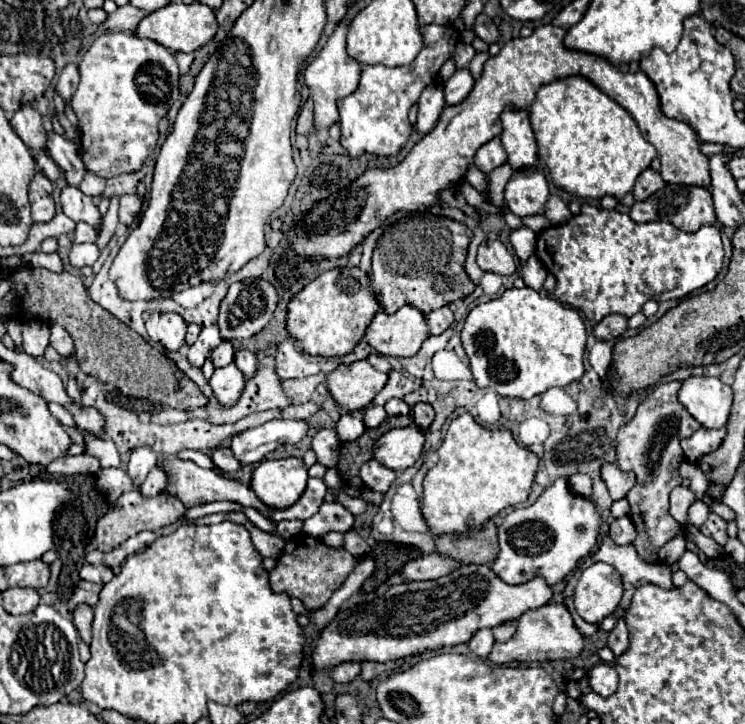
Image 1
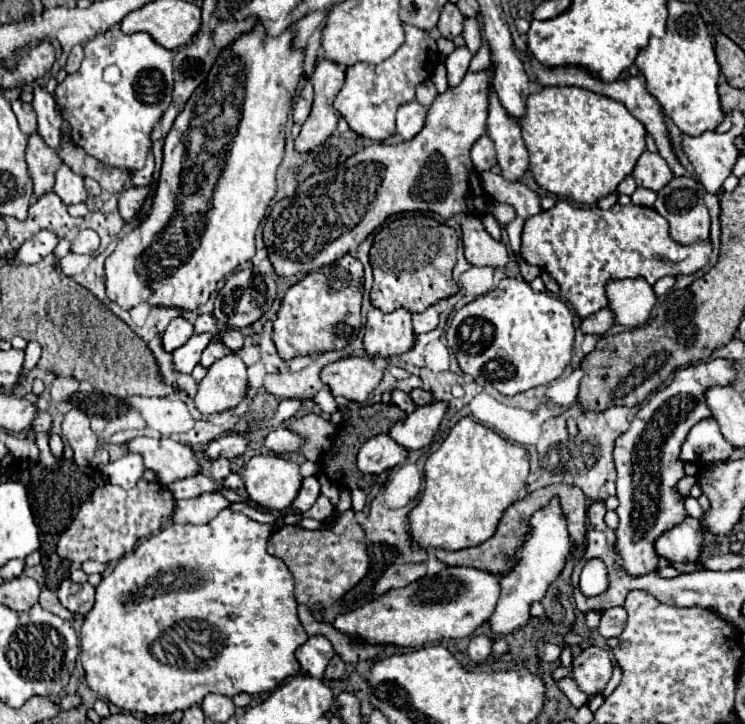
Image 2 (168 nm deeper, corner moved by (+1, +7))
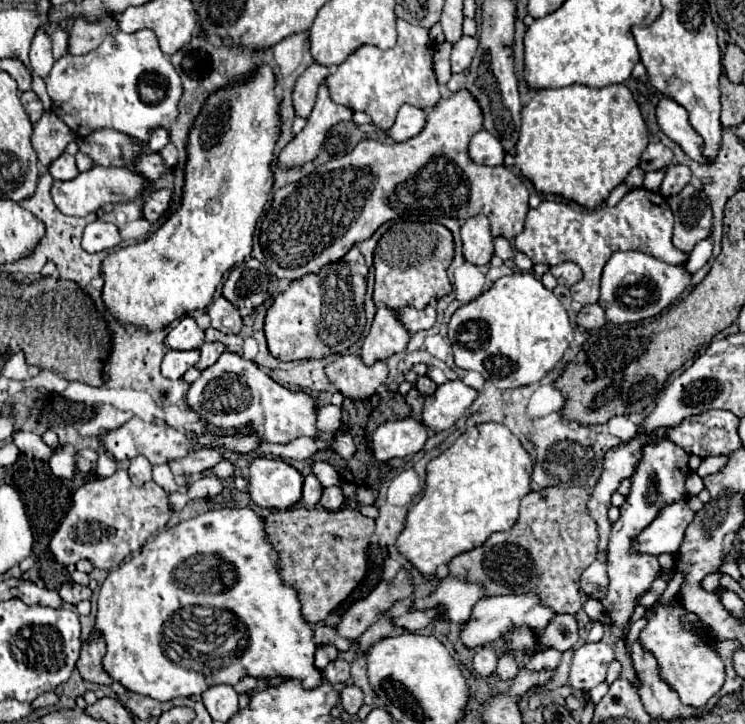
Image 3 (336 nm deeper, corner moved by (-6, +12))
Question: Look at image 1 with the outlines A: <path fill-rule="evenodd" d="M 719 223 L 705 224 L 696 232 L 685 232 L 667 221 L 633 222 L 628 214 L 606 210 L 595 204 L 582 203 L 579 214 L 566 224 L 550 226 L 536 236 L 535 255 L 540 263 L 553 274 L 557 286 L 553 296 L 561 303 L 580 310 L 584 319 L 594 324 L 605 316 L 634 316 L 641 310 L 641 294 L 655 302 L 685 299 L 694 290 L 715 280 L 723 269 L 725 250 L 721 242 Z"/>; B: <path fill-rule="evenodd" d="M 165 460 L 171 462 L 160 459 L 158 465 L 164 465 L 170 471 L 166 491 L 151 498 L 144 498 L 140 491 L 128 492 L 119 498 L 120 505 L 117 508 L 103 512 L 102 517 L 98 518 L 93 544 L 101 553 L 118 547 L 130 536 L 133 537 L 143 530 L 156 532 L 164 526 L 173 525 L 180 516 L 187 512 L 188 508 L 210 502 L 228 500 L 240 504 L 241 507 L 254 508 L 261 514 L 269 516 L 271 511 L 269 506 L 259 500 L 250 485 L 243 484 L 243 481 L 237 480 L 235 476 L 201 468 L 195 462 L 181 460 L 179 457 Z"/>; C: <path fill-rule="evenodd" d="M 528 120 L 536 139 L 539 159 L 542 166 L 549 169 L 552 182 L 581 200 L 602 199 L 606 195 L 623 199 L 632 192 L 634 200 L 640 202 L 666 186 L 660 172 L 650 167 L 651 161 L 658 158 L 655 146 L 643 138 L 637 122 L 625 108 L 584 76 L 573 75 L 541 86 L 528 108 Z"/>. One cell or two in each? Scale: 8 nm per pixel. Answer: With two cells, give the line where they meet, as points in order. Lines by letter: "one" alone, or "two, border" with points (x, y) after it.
A: one
B: two, border (166, 490), (176, 497), (187, 508)
C: two, border (650, 167), (647, 167), (636, 178), (632, 191)

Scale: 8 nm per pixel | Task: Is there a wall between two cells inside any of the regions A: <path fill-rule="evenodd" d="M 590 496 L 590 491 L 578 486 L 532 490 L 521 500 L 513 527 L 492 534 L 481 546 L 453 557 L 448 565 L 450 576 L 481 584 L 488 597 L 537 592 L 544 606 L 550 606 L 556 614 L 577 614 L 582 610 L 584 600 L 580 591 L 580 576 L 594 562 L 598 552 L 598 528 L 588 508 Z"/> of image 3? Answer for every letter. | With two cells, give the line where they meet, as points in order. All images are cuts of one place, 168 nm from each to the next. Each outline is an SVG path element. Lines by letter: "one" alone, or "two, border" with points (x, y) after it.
A: one

